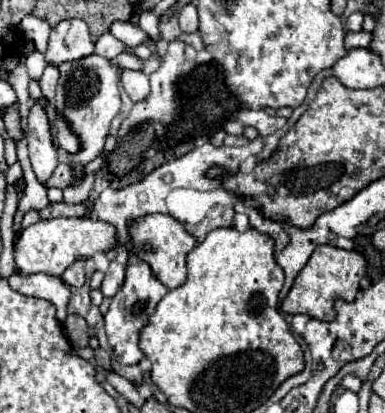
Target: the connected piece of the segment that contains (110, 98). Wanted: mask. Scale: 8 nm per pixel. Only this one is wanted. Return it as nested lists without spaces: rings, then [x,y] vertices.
[[[86,56],[78,60],[78,64],[60,64],[60,80],[56,88],[54,106],[60,112],[60,116],[66,116],[66,122],[70,128],[74,128],[74,134],[78,136],[82,148],[76,154],[68,154],[68,164],[74,170],[74,182],[80,184],[84,180],[84,168],[94,158],[98,158],[104,152],[104,140],[110,130],[112,118],[120,112],[120,68],[114,68],[110,60],[102,56]]]

